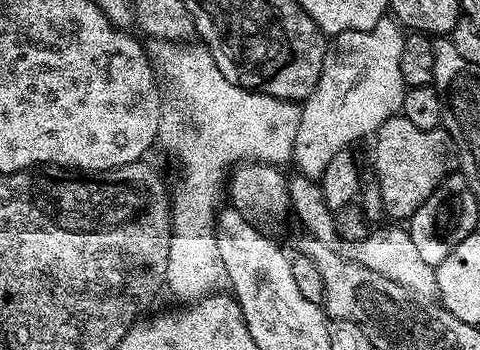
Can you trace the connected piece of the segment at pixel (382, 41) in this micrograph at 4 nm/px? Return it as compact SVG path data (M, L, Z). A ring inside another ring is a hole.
M382 19L378 25L371 27L367 31L347 31L346 33L339 33L328 42L325 50L325 58L323 59L323 71L319 75L319 83L315 83L315 91L311 91L311 95L306 97L300 106L301 118L299 119L299 131L295 131L295 143L293 144L293 156L291 158L292 164L297 164L296 172L300 174L300 176L310 179L320 178L321 172L327 167L327 163L331 163L331 159L335 159L335 155L338 151L346 148L346 146L350 144L348 141L357 141L360 137L366 137L366 139L372 138L384 121L400 114L403 95L407 88L403 83L403 74L399 72L399 54L403 47L404 38L405 33L403 32L402 26L398 25L397 22L392 19Z

